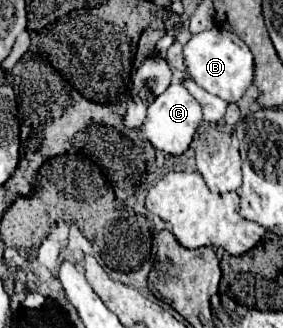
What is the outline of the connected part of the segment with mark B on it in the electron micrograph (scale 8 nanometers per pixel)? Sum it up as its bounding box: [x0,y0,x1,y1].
[183,28,253,102]

